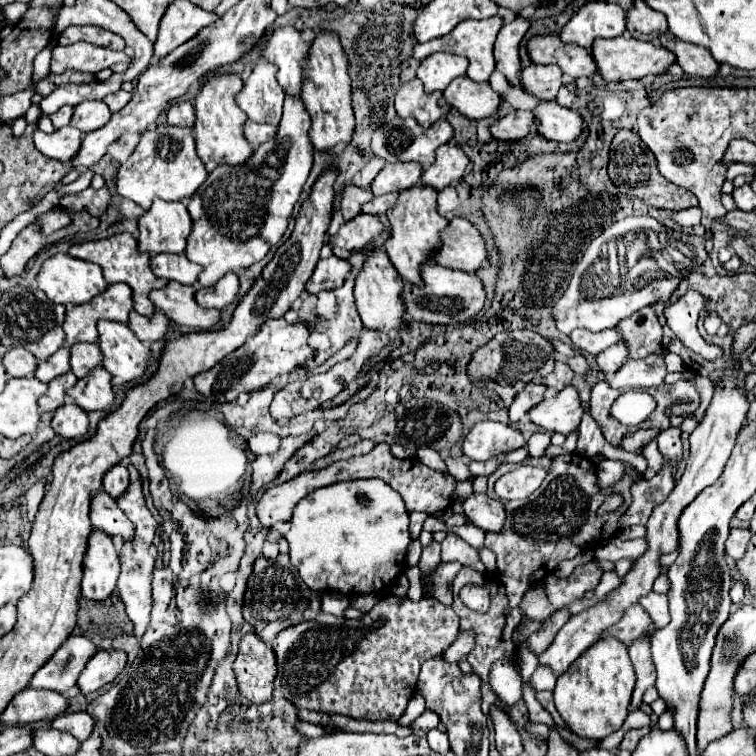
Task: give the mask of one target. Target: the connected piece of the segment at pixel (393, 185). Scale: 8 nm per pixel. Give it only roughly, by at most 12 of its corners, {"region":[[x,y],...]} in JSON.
{"region":[[389,163],[373,179],[373,195],[399,193],[421,179],[417,163]]}

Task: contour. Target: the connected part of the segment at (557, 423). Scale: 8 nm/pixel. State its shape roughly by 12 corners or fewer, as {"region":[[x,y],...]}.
{"region":[[565,387],[529,409],[529,419],[551,433],[579,427],[579,393]]}

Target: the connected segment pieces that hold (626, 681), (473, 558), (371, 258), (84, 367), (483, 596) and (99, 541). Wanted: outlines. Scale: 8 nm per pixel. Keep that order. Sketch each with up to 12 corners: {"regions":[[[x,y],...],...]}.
{"regions":[[[597,641],[557,679],[577,737],[601,741],[629,713],[625,645]],[[453,533],[441,543],[441,561],[485,573],[477,549]],[[381,247],[365,251],[355,301],[367,329],[405,329],[401,275]],[[97,343],[71,345],[71,371],[85,377],[101,365]],[[465,585],[459,593],[465,607],[489,611],[489,587]],[[93,529],[83,557],[81,597],[107,599],[119,557],[107,533]]]}

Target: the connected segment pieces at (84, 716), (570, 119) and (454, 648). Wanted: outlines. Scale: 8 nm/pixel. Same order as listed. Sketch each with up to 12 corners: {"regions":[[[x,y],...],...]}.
{"regions":[[[61,713],[51,721],[57,731],[67,731],[85,741],[93,731],[89,713]],[[541,101],[533,123],[545,139],[571,143],[583,119],[557,101]],[[459,633],[445,651],[447,663],[459,661],[473,647],[471,633]]]}

